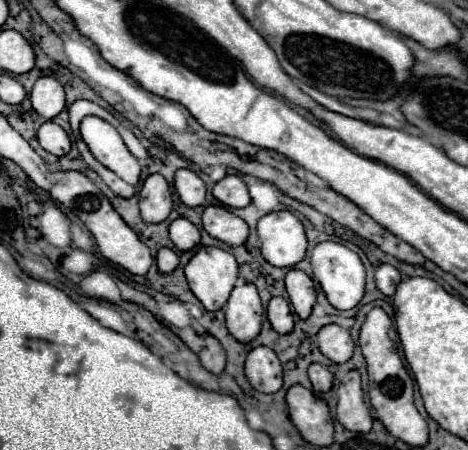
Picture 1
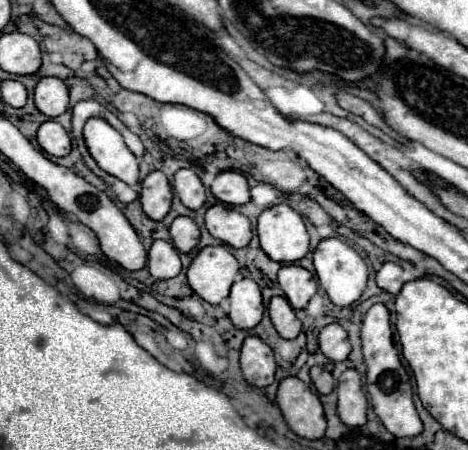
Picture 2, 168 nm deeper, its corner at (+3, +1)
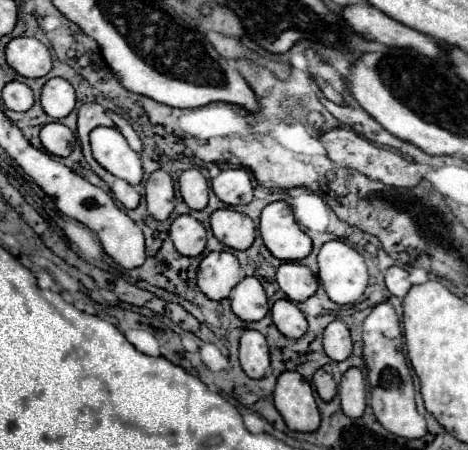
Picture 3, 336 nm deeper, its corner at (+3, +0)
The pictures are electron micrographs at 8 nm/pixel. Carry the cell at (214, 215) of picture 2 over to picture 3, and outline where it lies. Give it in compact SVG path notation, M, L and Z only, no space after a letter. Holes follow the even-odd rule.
M217 209L211 215L211 231L213 235L231 249L245 251L251 247L255 239L255 223L251 217L235 211L235 209Z

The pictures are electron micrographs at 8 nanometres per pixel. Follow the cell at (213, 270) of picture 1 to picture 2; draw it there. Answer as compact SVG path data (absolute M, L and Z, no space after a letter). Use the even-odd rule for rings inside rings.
M207 246L187 270L189 286L209 304L221 304L239 272L237 258L225 246Z

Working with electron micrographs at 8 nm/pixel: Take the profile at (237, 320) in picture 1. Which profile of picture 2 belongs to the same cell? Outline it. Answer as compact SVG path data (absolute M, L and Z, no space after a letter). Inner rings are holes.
M241 278L231 286L229 294L229 318L231 322L241 328L253 328L261 322L265 308L263 308L263 298L261 290L255 280L251 278Z

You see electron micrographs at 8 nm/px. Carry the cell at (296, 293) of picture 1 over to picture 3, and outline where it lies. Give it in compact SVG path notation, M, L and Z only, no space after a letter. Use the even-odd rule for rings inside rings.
M283 263L283 265L279 265L275 279L277 279L279 287L283 289L283 293L293 303L301 303L301 301L309 299L319 287L317 277L311 273L309 267L301 265L301 263Z

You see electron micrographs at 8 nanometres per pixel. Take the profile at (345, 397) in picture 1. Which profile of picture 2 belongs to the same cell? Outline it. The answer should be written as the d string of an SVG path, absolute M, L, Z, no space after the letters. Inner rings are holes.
M353 368L345 370L339 378L339 418L347 424L347 426L363 426L367 422L367 398L365 392L361 388L361 374Z

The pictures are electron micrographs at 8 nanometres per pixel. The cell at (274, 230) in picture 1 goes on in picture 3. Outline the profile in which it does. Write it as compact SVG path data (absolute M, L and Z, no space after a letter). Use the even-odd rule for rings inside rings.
M285 201L269 203L259 221L265 247L281 261L301 261L311 253L309 235L297 225L291 207Z

